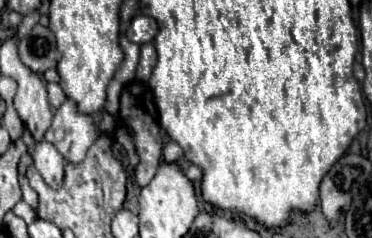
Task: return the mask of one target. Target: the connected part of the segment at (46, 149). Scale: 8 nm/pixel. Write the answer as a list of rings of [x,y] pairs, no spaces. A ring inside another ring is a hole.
[[[38,142],[34,154],[34,166],[42,174],[44,182],[50,188],[60,188],[64,180],[64,158],[50,142]]]

